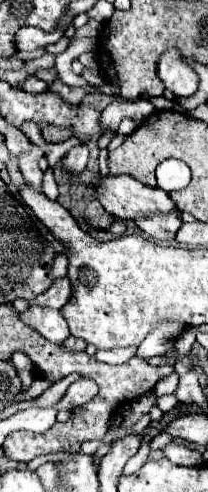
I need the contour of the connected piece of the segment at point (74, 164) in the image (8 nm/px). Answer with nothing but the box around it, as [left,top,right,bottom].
[64,143,88,175]

